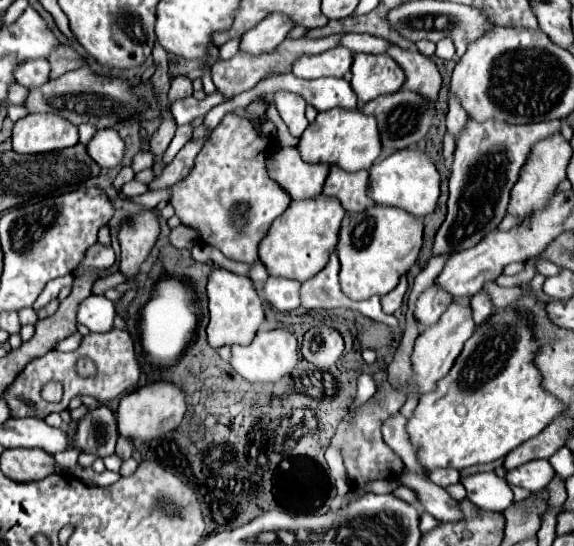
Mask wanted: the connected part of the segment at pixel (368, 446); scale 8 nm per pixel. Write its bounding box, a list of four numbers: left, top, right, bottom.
[332,387,406,487]

